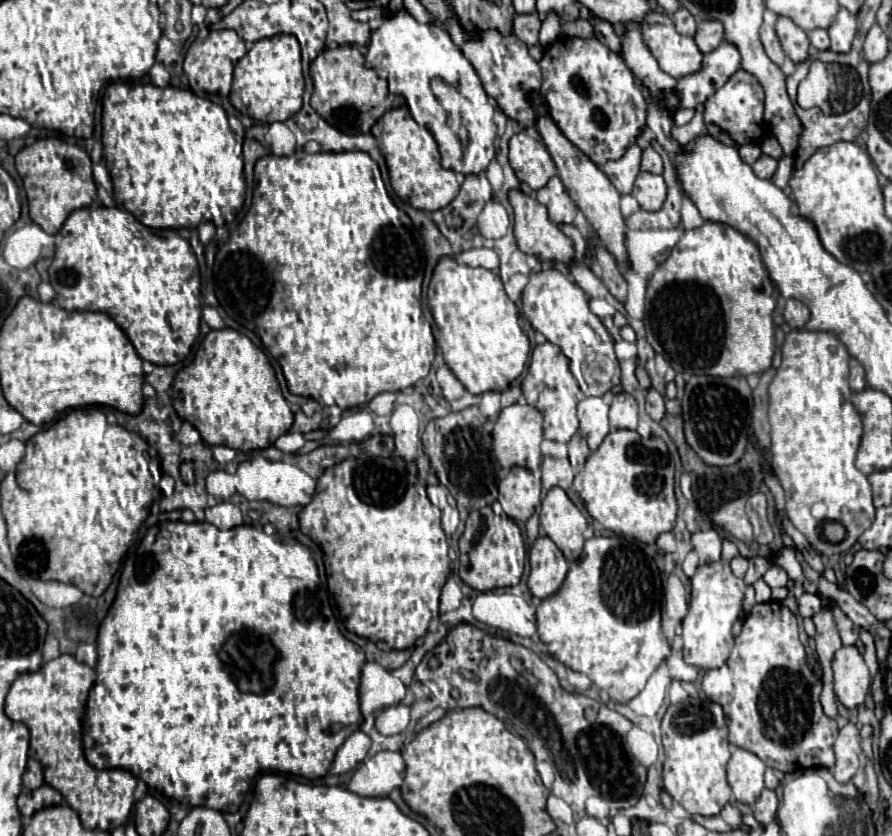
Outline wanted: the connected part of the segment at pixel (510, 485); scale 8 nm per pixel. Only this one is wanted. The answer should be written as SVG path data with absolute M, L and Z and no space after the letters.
M514 466L498 484L502 510L516 522L526 522L542 501L541 481L526 468Z

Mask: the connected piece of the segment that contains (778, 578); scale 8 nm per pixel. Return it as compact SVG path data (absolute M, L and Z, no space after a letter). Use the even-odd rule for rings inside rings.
M770 566L770 570L764 574L764 580L770 588L776 588L776 586L786 586L788 582L788 574L784 568L780 566Z

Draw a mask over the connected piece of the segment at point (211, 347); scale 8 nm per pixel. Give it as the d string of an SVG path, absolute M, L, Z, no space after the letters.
M230 328L208 332L194 362L176 374L172 406L182 420L188 420L200 432L206 444L222 444L240 452L272 446L294 422L266 354L244 334Z

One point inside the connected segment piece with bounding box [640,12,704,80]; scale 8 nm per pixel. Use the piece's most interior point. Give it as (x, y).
(678, 55)

